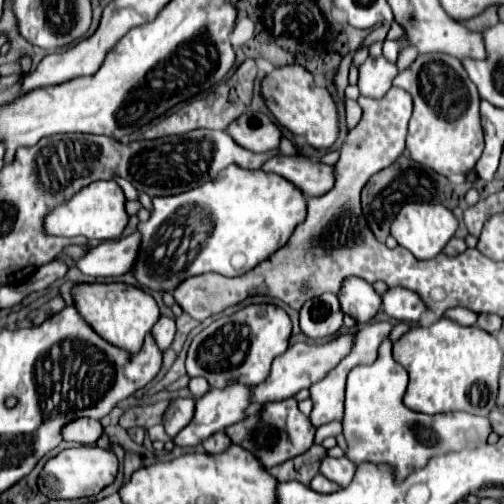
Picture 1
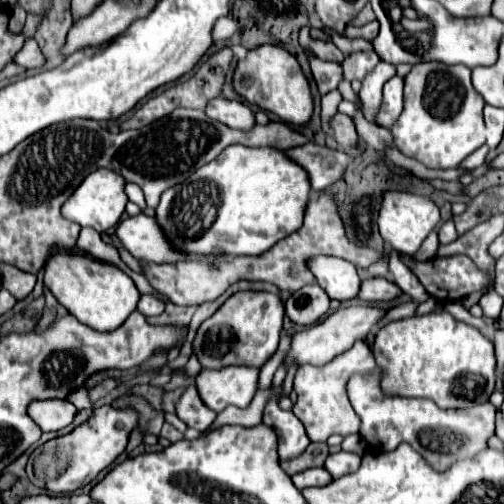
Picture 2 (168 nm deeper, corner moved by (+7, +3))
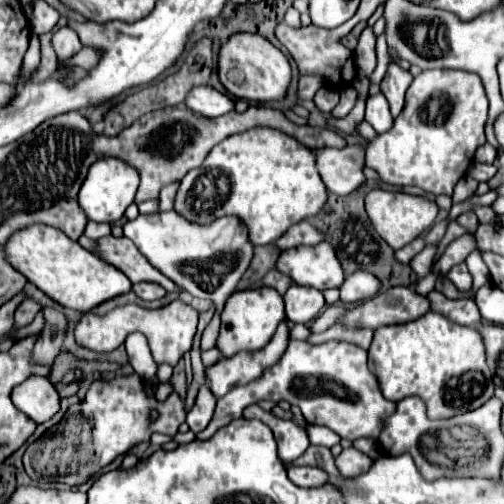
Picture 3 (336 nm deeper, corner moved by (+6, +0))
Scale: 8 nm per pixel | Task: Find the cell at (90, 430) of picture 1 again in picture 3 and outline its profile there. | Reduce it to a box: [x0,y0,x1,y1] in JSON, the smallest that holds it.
[12,376,60,424]

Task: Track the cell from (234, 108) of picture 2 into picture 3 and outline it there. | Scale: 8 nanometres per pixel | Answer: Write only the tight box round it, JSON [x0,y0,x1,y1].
[186,86,234,118]

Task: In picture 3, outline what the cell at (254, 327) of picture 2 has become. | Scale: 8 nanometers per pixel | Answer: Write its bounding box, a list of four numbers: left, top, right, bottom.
[216,288,286,358]

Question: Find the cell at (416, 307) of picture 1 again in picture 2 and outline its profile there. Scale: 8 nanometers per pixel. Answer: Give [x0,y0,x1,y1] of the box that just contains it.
[359,277,401,301]

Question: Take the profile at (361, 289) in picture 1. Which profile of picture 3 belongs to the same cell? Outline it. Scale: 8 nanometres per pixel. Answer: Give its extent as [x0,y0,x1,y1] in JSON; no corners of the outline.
[276,242,346,290]

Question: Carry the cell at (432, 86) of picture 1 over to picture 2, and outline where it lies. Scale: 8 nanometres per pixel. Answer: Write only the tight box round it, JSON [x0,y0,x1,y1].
[389,61,485,169]

